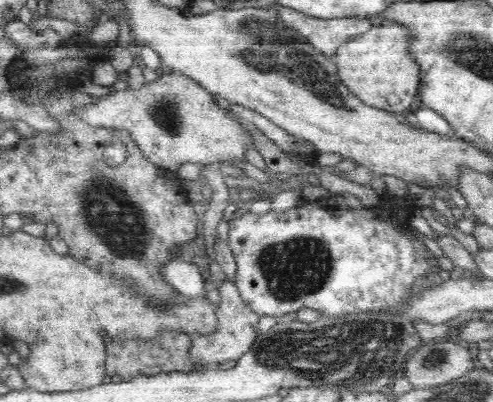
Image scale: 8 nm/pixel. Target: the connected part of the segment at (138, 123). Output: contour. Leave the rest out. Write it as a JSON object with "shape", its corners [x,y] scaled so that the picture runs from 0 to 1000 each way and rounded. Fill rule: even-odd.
{"shape":[[[365,179],[333,184],[316,204],[294,206],[280,224],[235,226],[213,244],[195,266],[160,266],[148,284],[168,294],[174,306],[195,316],[258,323],[272,343],[296,396],[310,400],[329,418],[355,425],[375,403],[410,403],[410,410],[471,408],[475,398],[499,403],[499,373],[515,363],[511,338],[491,318],[491,308],[467,289],[454,269],[436,256],[438,239],[422,234],[418,219],[400,209],[391,194]]]}

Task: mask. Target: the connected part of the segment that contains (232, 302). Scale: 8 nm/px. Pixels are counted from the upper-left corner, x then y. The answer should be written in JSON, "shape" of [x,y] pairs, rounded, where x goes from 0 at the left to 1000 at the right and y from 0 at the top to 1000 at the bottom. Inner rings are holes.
{"shape":[[[450,697],[442,706],[446,754],[440,766],[440,813],[426,828],[391,838],[387,863],[387,888],[406,905],[438,908],[454,898],[483,898],[501,873],[511,871],[513,858],[521,853],[525,781],[517,779],[491,746],[489,731],[475,701]]]}

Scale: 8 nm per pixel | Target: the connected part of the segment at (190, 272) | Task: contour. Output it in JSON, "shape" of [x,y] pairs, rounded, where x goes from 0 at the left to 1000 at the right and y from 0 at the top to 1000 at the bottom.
{"shape":[[[383,649],[337,652],[325,667],[325,684],[337,704],[379,741],[414,741],[422,716],[414,709],[410,679]]]}

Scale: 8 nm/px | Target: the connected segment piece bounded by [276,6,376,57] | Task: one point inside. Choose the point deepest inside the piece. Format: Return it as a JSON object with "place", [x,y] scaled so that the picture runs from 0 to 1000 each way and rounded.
{"place":[661,87]}

